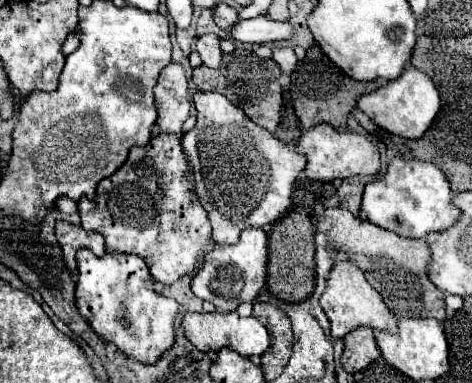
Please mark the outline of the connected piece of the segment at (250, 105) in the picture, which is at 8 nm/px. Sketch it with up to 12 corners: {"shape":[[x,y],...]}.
{"shape":[[235,49],[217,69],[193,69],[251,121],[277,131],[281,69]]}

